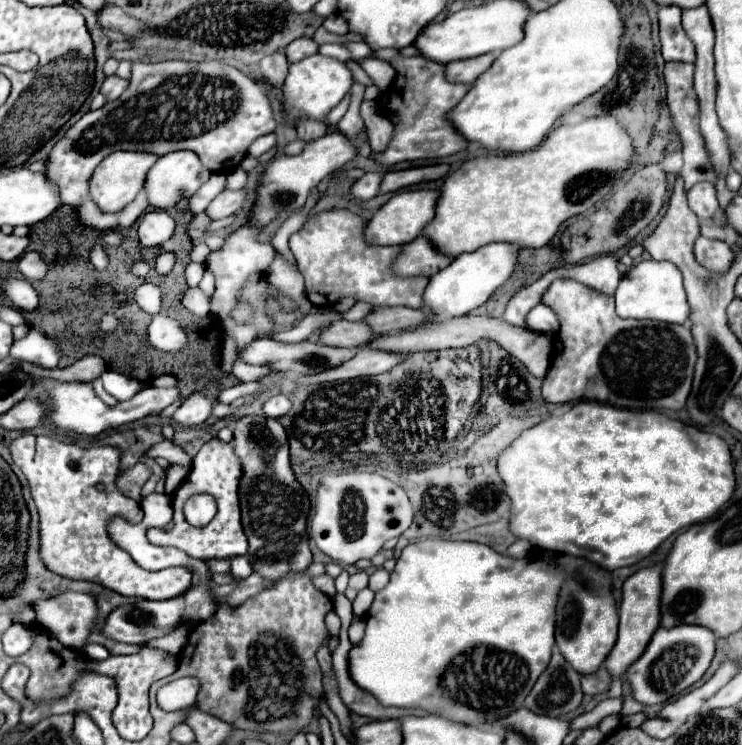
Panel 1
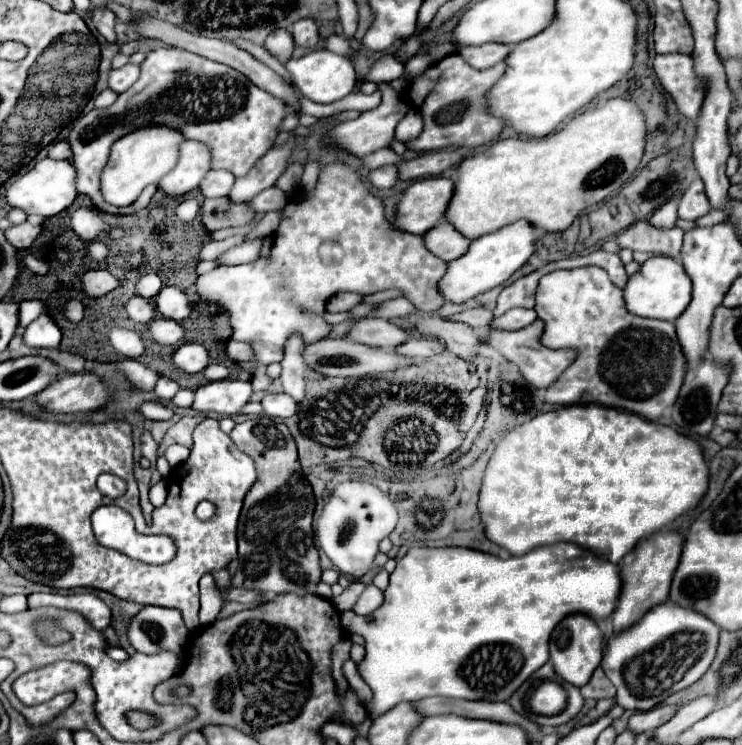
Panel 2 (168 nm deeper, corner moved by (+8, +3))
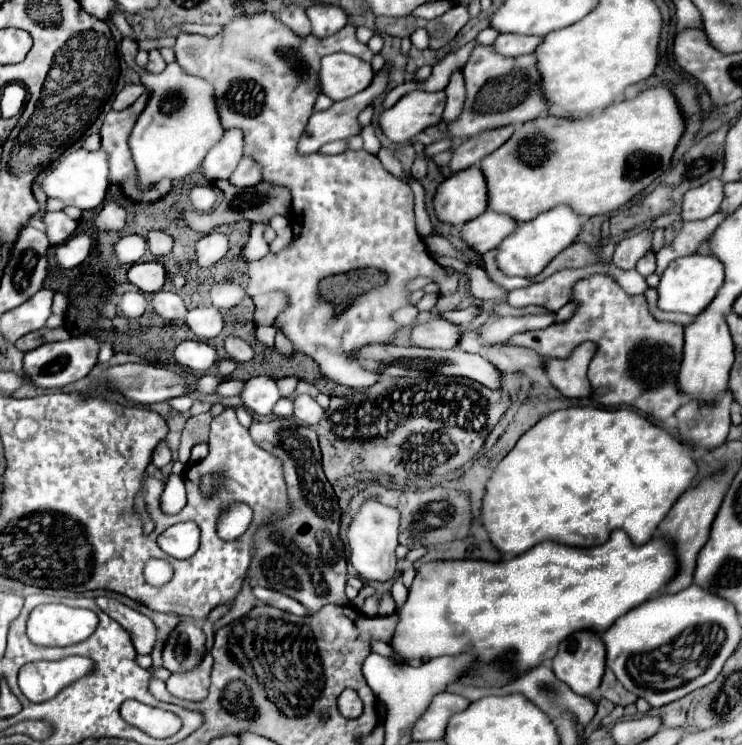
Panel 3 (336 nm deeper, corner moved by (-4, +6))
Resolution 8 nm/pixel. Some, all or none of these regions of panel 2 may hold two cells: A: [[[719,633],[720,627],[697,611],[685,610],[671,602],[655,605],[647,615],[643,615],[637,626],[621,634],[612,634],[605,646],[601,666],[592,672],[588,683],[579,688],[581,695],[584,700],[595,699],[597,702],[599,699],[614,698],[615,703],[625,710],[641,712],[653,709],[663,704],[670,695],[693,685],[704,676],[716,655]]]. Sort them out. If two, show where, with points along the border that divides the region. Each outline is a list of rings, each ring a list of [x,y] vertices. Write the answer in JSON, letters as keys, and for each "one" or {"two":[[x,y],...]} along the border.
{"A":{"two":[[601,665],[603,673],[616,689],[614,698]]}}

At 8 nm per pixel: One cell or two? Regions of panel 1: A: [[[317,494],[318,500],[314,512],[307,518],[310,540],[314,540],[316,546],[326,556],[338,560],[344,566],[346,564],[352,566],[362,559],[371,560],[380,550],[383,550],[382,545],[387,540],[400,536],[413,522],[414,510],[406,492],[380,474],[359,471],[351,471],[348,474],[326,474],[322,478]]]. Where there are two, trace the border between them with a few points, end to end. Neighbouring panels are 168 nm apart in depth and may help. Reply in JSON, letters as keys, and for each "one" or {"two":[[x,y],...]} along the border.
{"A":"one"}

